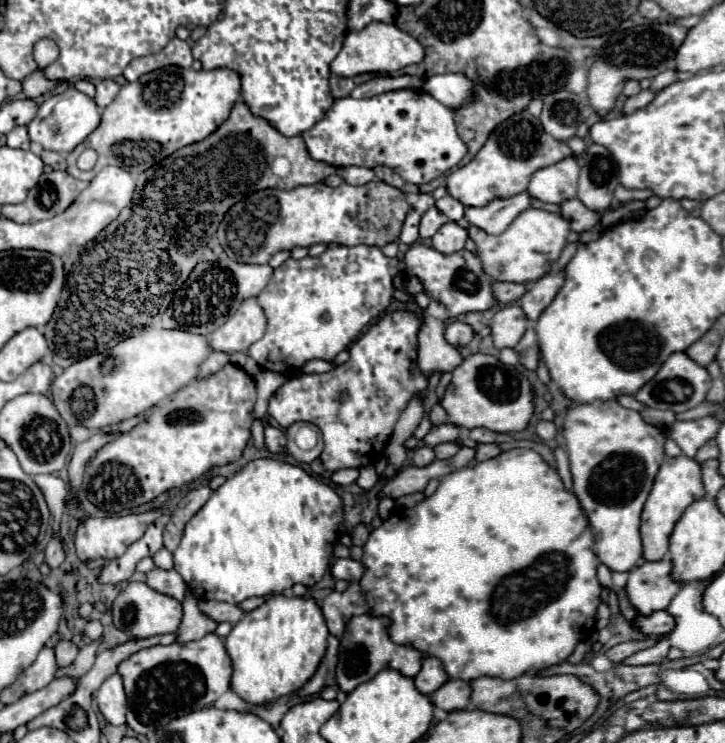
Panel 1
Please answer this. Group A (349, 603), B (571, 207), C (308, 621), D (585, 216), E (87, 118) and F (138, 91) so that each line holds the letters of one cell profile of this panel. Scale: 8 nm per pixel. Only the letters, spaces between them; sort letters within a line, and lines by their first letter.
A
B D
C
E
F

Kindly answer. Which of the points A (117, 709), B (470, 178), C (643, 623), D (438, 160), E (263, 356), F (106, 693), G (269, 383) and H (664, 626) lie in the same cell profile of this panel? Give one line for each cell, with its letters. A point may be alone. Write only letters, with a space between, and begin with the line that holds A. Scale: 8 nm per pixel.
A F
B
C H
D
E
G

